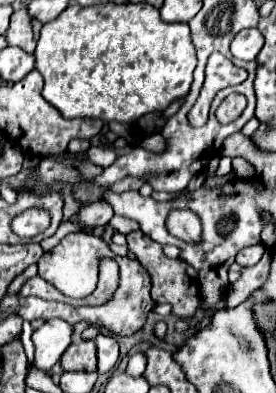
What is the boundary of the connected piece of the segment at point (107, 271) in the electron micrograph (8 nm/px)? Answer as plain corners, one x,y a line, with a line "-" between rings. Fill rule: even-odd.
100,258
100,280
98,280
98,288
86,296
82,300
82,304
86,306
98,306
104,304
112,292
118,286
118,264
112,258

